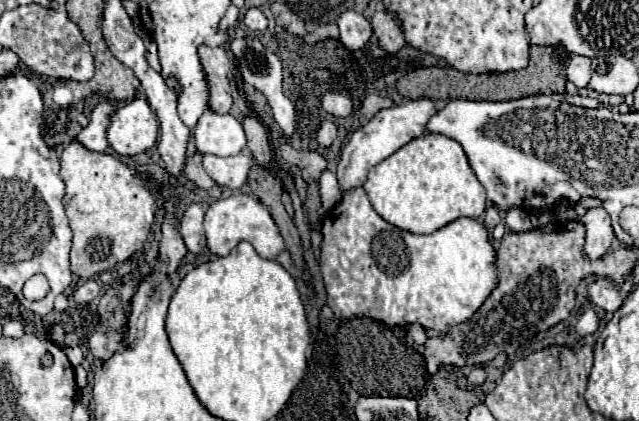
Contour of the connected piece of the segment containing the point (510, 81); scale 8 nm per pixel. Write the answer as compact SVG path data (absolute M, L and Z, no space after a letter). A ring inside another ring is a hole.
M531 46L531 60L529 66L517 72L503 72L503 74L463 74L455 68L419 68L409 72L397 82L397 92L403 98L433 98L433 100L515 100L535 94L565 94L565 66L567 66L567 52L555 46Z

